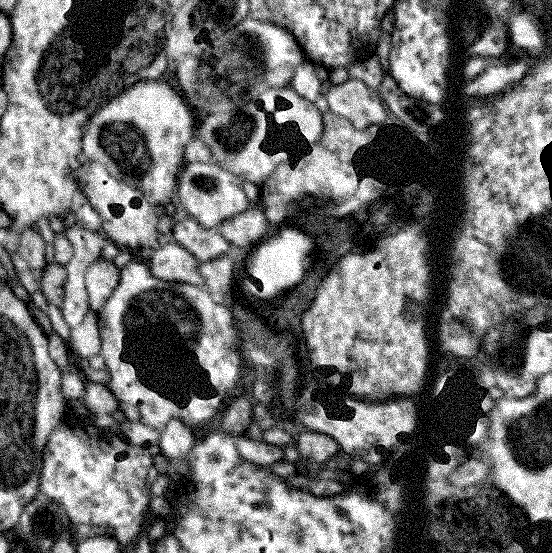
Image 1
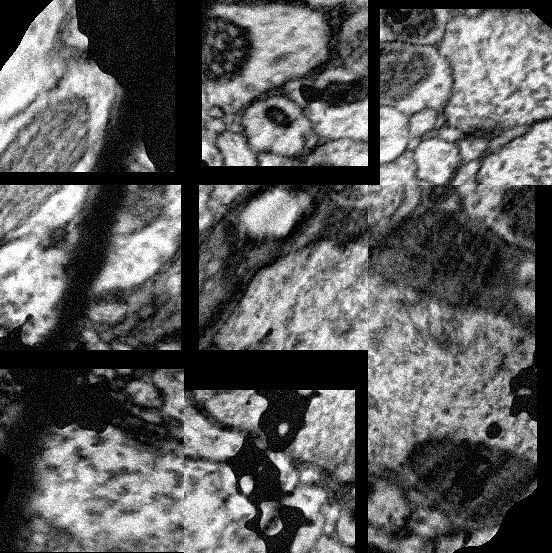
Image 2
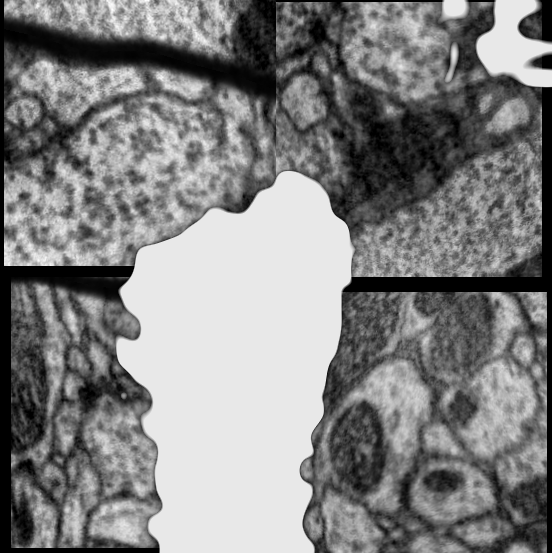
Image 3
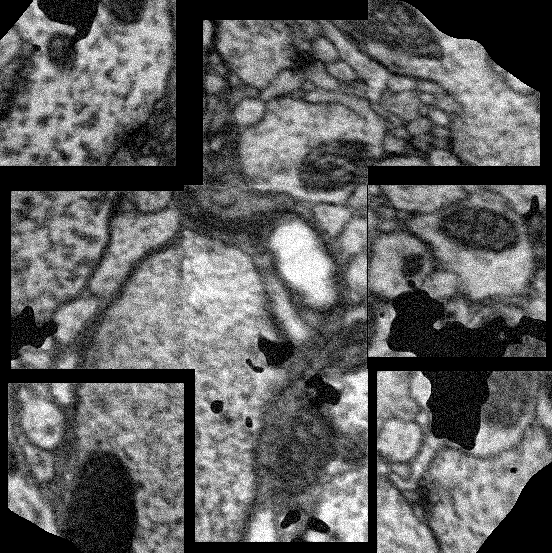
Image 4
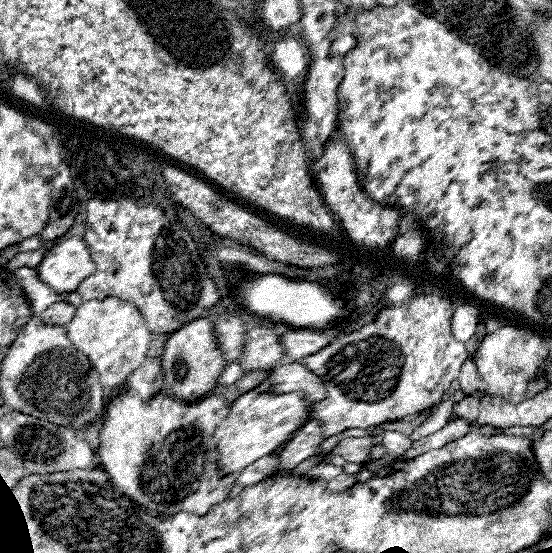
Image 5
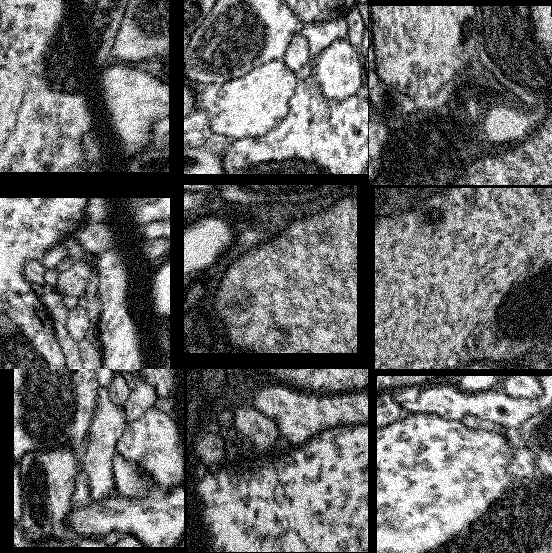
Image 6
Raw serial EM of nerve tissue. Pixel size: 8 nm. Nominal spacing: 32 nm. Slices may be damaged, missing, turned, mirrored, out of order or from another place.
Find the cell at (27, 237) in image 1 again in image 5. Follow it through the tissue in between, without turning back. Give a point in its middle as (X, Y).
(340, 482)

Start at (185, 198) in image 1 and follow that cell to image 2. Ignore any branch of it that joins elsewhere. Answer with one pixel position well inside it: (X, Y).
(276, 128)

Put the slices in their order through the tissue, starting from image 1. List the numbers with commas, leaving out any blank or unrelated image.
1, 2, 3, 4, 5, 6

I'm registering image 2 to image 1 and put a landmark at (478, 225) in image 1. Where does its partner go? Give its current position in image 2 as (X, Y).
(445, 414)

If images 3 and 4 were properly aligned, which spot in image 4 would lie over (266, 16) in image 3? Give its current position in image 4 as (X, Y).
(114, 501)

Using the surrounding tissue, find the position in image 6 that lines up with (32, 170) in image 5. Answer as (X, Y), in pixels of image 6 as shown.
(417, 79)

